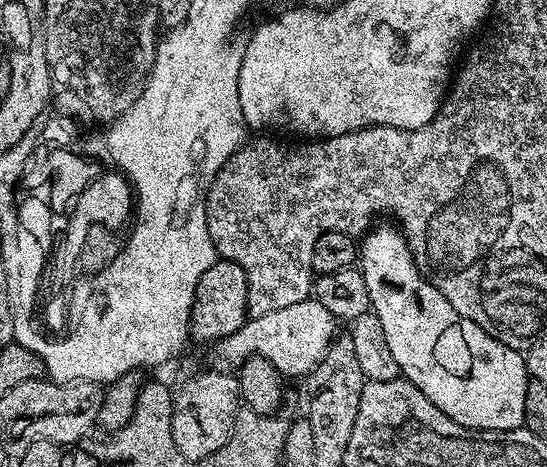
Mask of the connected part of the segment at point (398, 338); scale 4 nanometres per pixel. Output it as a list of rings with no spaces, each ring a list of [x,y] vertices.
[[[399,227],[375,228],[363,237],[364,244],[362,240],[359,245],[358,267],[366,278],[366,290],[370,290],[371,311],[375,312],[378,322],[382,322],[386,343],[394,354],[394,362],[398,362],[400,376],[418,386],[418,390],[422,390],[422,394],[426,394],[426,398],[430,398],[442,414],[463,428],[509,432],[512,428],[521,427],[524,423],[526,386],[530,379],[525,357],[517,349],[486,334],[482,326],[458,314],[450,302],[446,302],[446,298],[420,272],[405,233]]]

